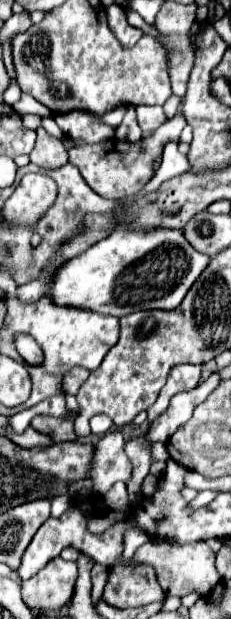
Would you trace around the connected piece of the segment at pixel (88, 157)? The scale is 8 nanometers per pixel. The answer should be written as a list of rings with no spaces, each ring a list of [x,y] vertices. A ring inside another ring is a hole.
[[[178,114],[172,120],[166,120],[152,136],[138,140],[134,144],[130,142],[120,142],[120,140],[108,140],[102,144],[92,144],[92,146],[80,146],[80,148],[72,148],[68,150],[68,162],[72,166],[76,166],[82,174],[82,178],[86,180],[86,184],[96,190],[96,194],[100,194],[102,198],[108,200],[120,200],[124,196],[136,194],[138,190],[142,190],[142,186],[152,178],[152,160],[164,150],[164,144],[172,138],[178,138],[182,128],[186,126],[184,118]]]

